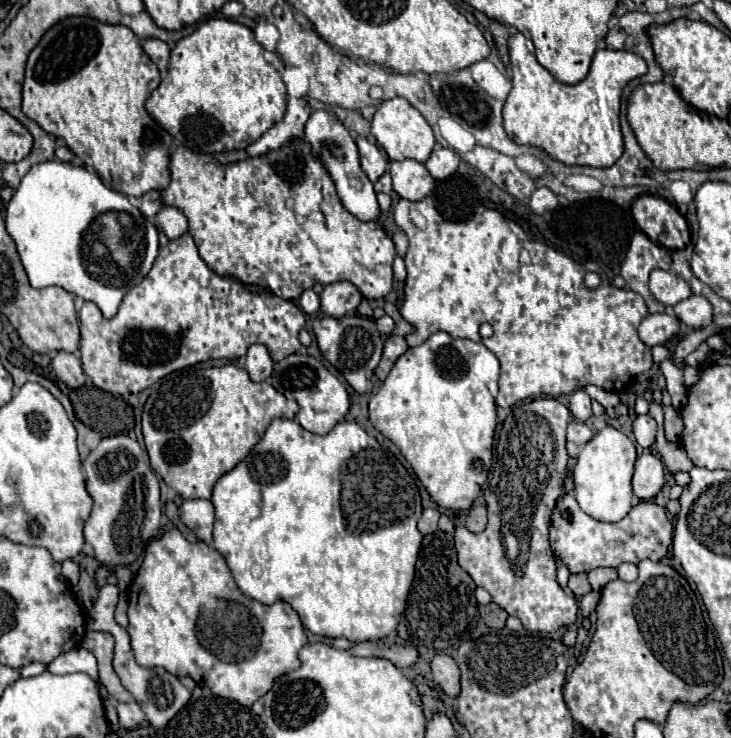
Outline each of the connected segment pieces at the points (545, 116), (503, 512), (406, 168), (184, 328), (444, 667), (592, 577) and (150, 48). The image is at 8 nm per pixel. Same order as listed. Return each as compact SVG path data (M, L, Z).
M521 32L509 38L513 88L503 106L503 128L517 144L543 148L555 160L573 166L613 166L623 152L619 100L623 86L647 72L645 60L625 50L597 50L589 74L579 84L557 82L535 58L531 38Z
M537 398L517 408L505 422L497 442L497 456L491 468L489 488L485 490L485 502L489 510L487 528L479 534L467 528L455 528L455 548L461 568L473 578L473 582L485 588L493 602L507 614L517 616L521 624L531 632L557 632L569 626L577 618L577 602L557 582L557 564L549 546L551 512L557 498L563 494L563 476L569 454L565 450L565 428L569 424L569 410L555 398Z
M401 160L401 162L389 162L389 172L393 176L393 190L405 198L405 200L423 200L433 192L435 180L425 168L425 164L417 160Z
M185 232L177 240L169 240L167 246L159 250L159 256L149 270L149 276L137 286L133 286L119 312L113 318L103 318L93 302L85 302L81 312L81 362L85 374L93 384L111 394L137 394L163 376L205 362L209 358L241 358L247 354L247 348L255 342L265 344L275 362L285 356L295 354L301 348L297 338L299 330L305 326L303 312L289 300L281 300L271 292L253 292L241 280L233 276L215 274L199 256L193 236Z
M437 654L431 662L433 680L443 688L443 692L451 698L459 696L459 666L447 654Z
M595 568L593 572L589 572L589 584L593 586L593 590L601 590L607 582L617 578L617 570L615 568Z
M149 38L143 42L143 50L149 54L149 58L159 66L161 70L161 76L165 76L167 72L167 66L169 66L169 46L163 42L163 40L157 40L157 38Z

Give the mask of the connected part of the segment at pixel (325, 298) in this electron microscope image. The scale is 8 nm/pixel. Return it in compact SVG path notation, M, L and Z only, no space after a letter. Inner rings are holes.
M349 282L327 284L327 286L323 286L323 290L319 294L321 312L325 312L325 314L329 314L333 318L341 318L345 314L355 312L361 298L363 298L361 292Z

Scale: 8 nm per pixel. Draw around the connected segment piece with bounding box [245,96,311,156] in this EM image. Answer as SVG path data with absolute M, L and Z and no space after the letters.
M287 96L285 116L279 122L275 122L275 126L271 130L267 130L257 142L249 144L245 148L245 152L249 156L261 156L269 150L279 148L281 144L289 142L295 136L303 136L303 128L305 128L305 122L309 116L311 116L311 108L305 98Z

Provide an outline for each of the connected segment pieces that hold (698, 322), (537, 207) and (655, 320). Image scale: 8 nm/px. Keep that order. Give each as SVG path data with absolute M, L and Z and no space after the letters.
M695 294L689 296L687 300L681 300L675 306L675 314L689 328L705 328L713 320L713 312L711 312L709 300L703 298L703 296L695 296Z
M537 188L537 190L531 194L529 206L531 206L531 210L533 210L535 214L545 214L545 212L557 208L557 196L555 196L549 188Z
M649 314L639 326L639 338L647 346L669 342L679 332L679 320L669 314Z

